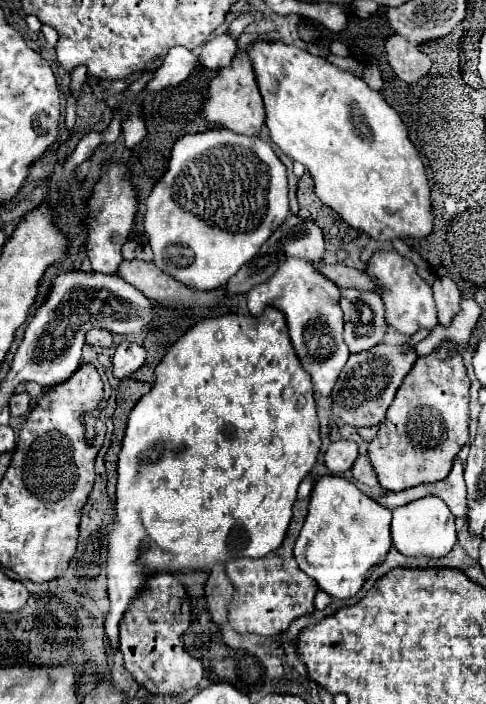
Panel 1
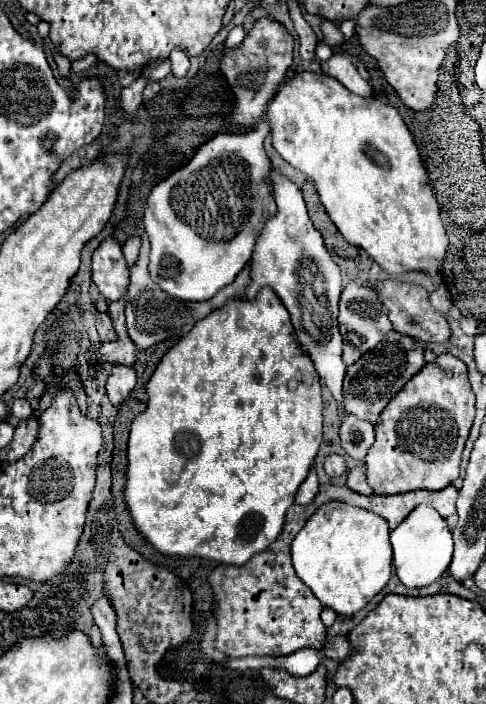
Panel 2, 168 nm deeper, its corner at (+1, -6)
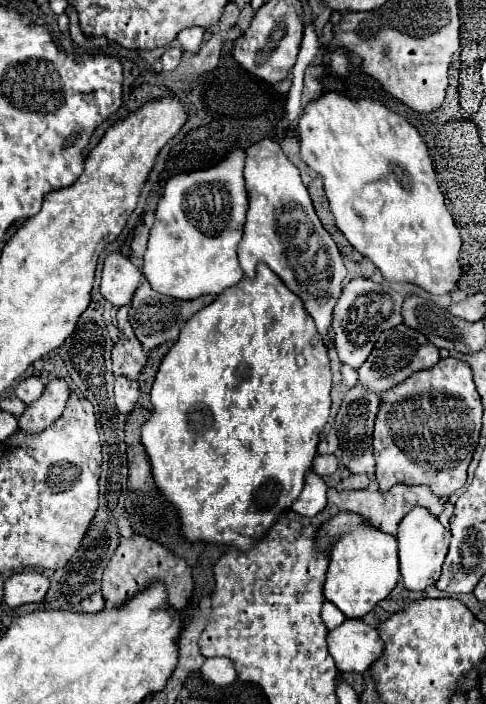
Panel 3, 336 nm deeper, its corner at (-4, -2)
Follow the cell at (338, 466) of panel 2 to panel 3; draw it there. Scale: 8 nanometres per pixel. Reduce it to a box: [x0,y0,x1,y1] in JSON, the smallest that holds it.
[312,455,338,477]

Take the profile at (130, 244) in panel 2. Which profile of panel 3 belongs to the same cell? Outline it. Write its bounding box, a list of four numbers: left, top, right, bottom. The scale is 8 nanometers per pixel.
[132,225,150,261]

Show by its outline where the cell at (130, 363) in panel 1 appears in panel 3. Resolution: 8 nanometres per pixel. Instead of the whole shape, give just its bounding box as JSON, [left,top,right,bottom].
[114,377,138,415]

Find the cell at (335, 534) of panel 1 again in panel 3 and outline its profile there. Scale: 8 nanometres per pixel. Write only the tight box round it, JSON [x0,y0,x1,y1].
[320,513,400,619]

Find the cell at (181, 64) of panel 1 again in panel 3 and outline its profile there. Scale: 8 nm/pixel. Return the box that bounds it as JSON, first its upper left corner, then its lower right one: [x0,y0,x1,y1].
[178,27,204,51]

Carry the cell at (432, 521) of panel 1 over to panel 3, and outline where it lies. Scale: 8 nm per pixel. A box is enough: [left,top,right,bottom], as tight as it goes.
[398,507,450,591]

